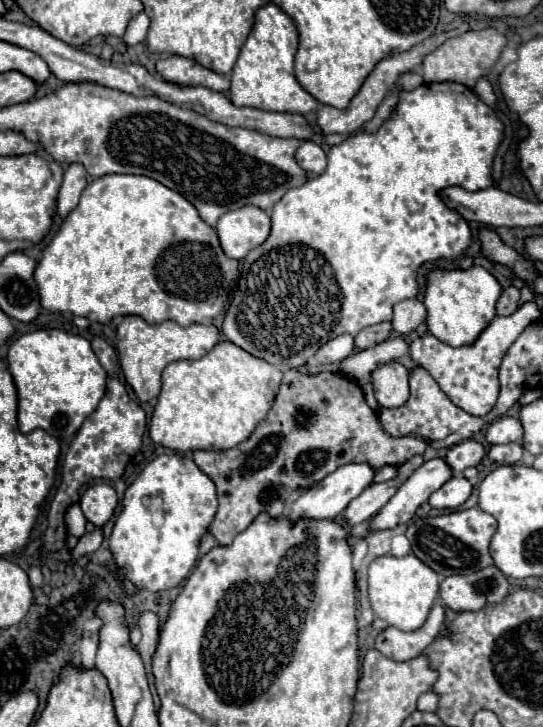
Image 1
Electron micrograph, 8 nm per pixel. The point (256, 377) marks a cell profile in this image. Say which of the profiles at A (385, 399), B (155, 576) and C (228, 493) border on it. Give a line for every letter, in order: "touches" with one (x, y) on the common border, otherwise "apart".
A: apart
B: touches (182, 453)
C: touches (255, 427)

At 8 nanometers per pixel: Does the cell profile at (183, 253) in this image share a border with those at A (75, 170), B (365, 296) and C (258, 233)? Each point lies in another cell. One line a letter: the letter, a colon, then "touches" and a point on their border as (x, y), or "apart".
A: touches (76, 204)
B: touches (237, 279)
C: touches (223, 249)

